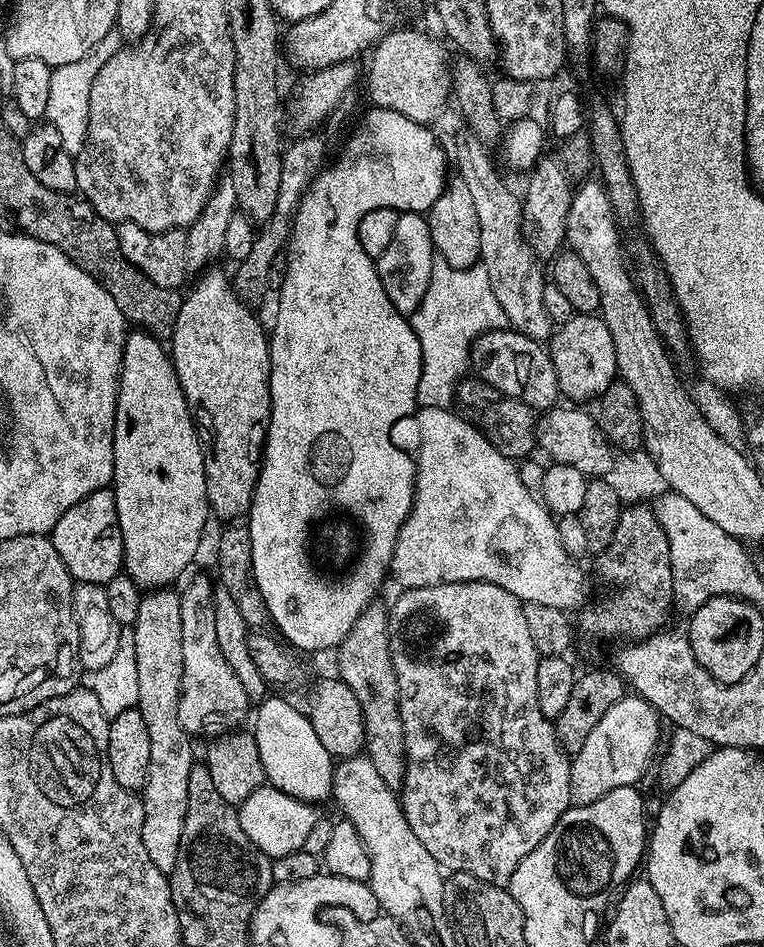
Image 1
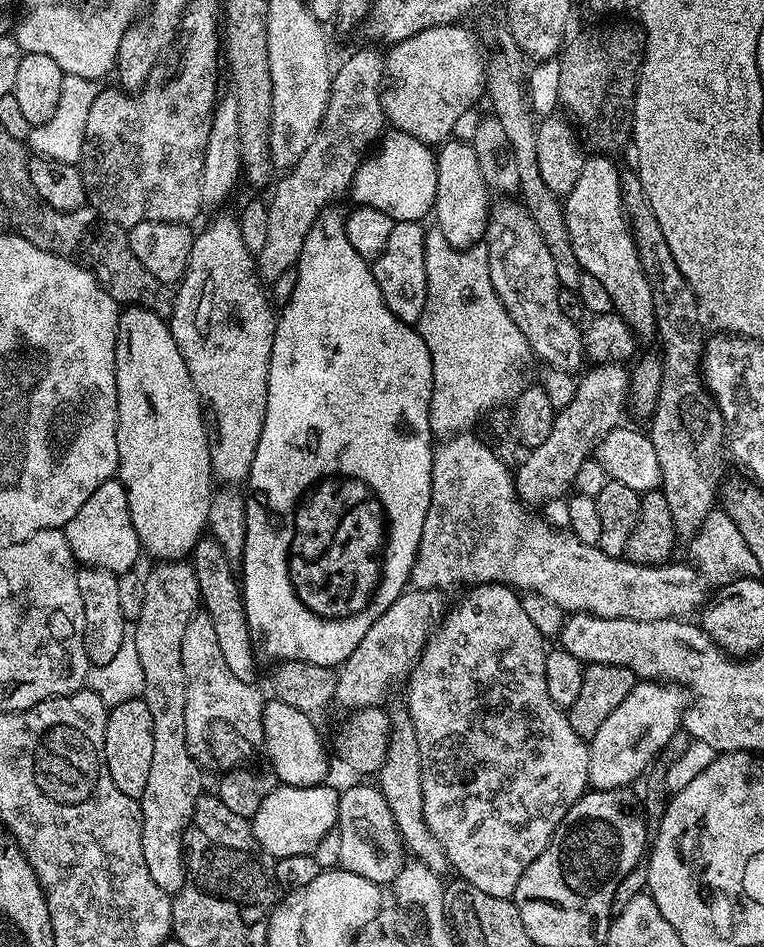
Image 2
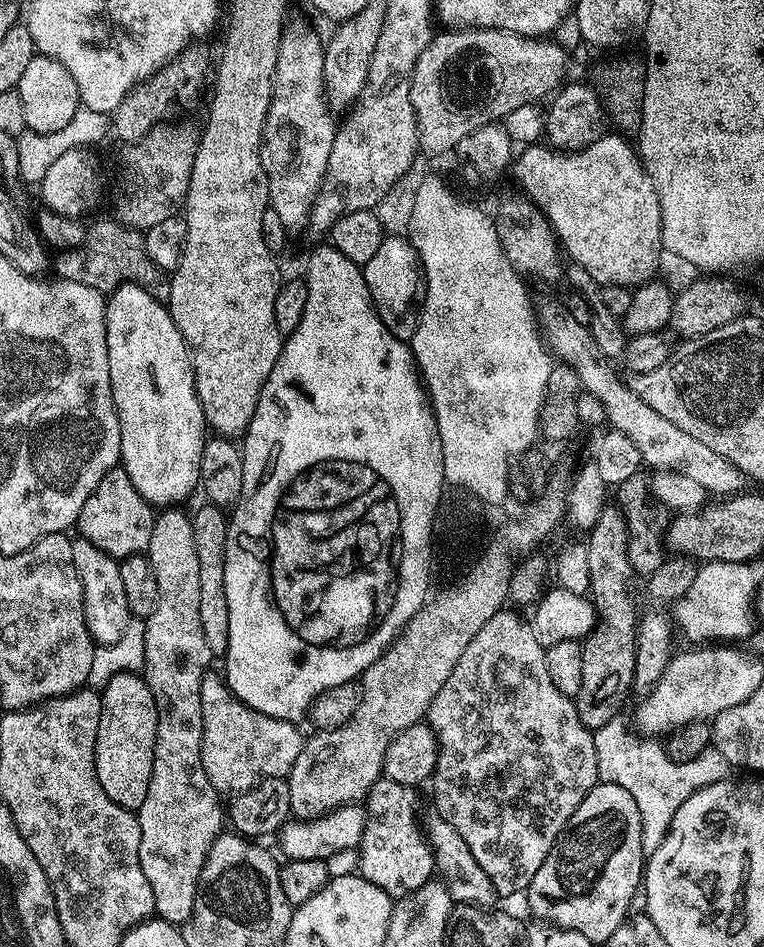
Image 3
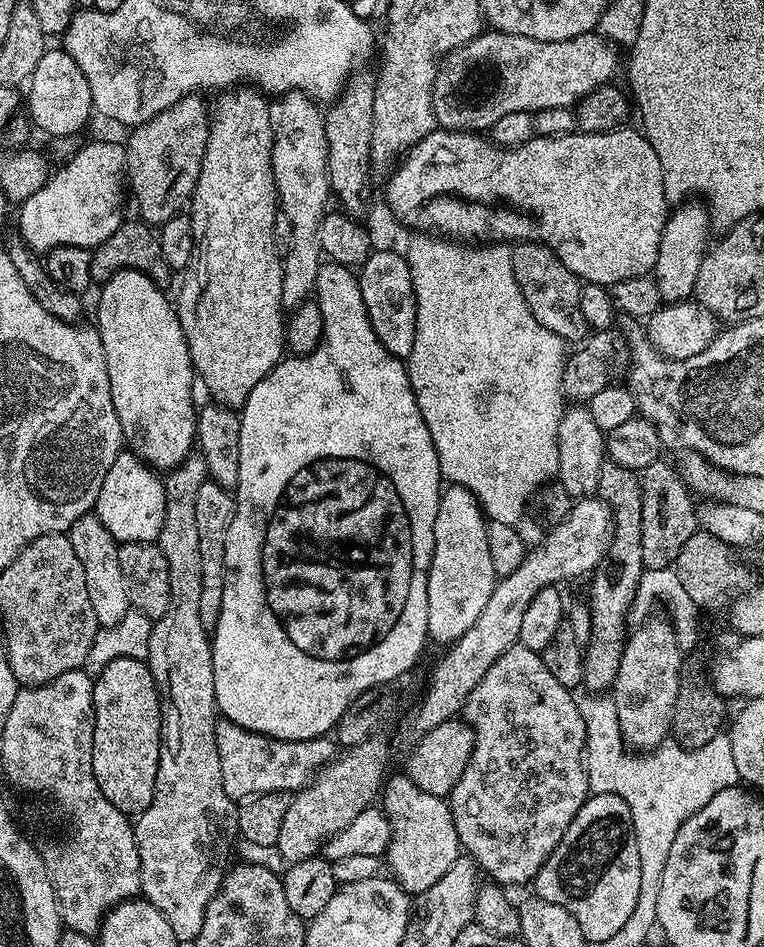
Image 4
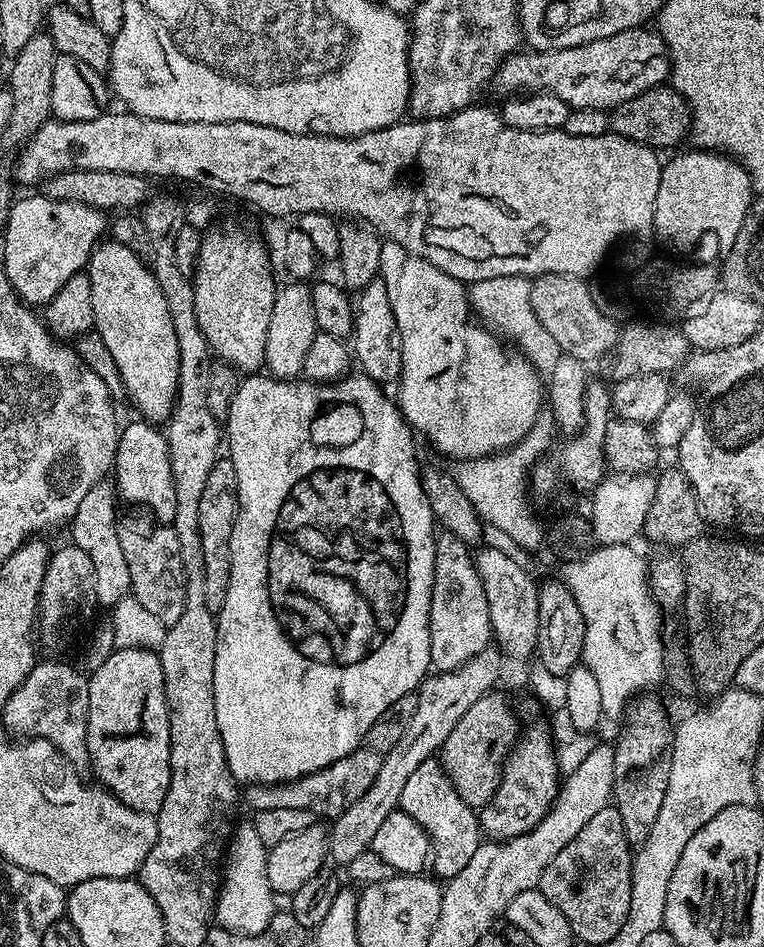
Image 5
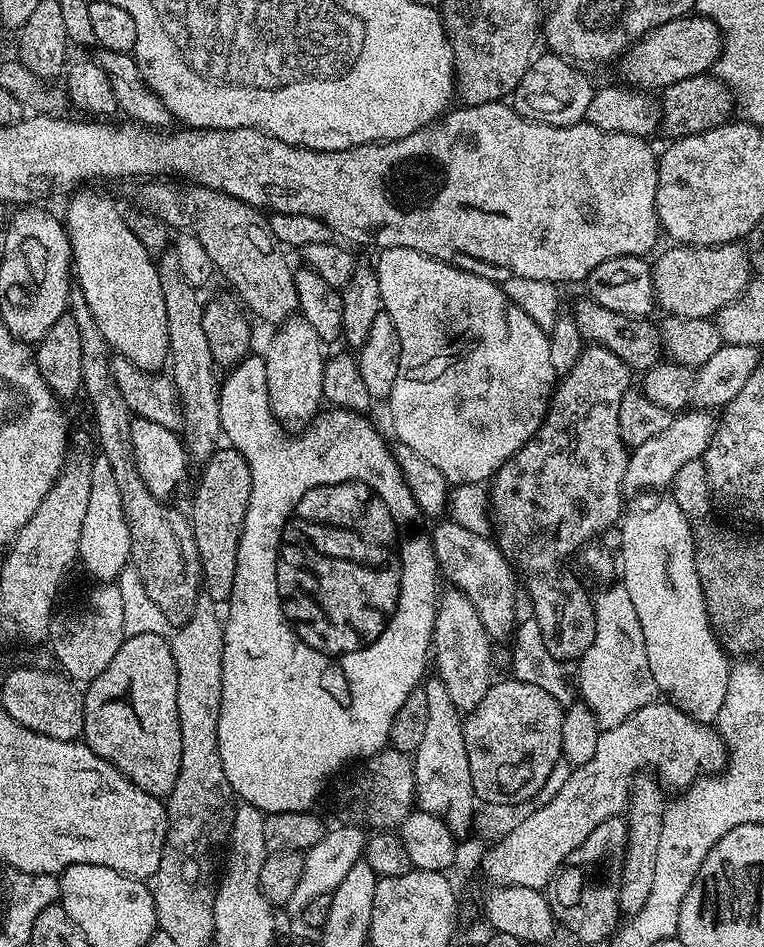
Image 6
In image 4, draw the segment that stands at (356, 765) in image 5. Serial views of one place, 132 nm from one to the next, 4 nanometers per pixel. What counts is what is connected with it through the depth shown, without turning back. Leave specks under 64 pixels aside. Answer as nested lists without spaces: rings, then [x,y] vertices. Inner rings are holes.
[[[223,718],[216,721],[216,741],[226,794],[237,802],[271,792],[295,794],[305,788],[324,765],[332,763],[338,752],[335,739],[328,736],[313,740],[272,740]]]

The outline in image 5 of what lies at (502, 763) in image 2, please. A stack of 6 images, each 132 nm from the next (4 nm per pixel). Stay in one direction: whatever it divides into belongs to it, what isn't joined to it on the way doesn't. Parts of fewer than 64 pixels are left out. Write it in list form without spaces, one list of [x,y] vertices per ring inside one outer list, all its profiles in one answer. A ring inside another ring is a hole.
[[[536,724],[533,728],[523,729],[522,735],[512,746],[508,759],[504,761],[504,770],[500,781],[488,804],[479,809],[478,819],[485,837],[493,841],[509,840],[526,834],[552,808],[560,794],[562,773],[560,763],[556,761],[554,737],[547,727]]]

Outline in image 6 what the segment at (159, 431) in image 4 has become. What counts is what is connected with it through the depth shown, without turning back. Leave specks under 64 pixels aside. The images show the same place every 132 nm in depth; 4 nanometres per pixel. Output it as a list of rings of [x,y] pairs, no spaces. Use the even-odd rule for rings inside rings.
[[[80,192],[68,204],[68,220],[66,216],[68,238],[72,242],[72,262],[74,265],[74,280],[80,283],[79,291],[84,297],[86,306],[90,306],[90,314],[94,314],[94,322],[98,322],[98,330],[106,338],[106,342],[112,347],[113,353],[125,356],[134,366],[138,366],[141,372],[159,373],[160,368],[169,363],[170,353],[168,350],[168,323],[166,322],[166,302],[162,298],[162,286],[160,285],[160,269],[153,253],[138,238],[134,238],[134,230],[130,230],[127,219],[116,209],[116,204],[108,196],[99,196],[96,192]]]

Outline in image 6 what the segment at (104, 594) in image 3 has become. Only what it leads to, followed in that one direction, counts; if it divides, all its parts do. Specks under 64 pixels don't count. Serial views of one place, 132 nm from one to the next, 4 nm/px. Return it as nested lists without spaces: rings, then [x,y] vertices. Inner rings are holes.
[[[100,454],[92,460],[90,470],[90,502],[86,502],[86,518],[82,518],[79,563],[96,579],[96,582],[116,582],[124,568],[129,567],[130,530],[126,526],[126,514],[122,510],[122,494],[118,494],[118,481]]]

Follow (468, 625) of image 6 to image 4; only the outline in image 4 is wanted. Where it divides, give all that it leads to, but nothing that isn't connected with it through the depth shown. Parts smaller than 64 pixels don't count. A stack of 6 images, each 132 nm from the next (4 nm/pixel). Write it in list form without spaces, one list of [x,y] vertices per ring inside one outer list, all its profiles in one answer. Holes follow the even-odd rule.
[[[451,484],[441,491],[438,512],[434,518],[434,550],[427,574],[427,626],[429,639],[443,646],[451,645],[461,637],[480,614],[476,612],[476,512],[480,509],[477,499],[465,487]]]

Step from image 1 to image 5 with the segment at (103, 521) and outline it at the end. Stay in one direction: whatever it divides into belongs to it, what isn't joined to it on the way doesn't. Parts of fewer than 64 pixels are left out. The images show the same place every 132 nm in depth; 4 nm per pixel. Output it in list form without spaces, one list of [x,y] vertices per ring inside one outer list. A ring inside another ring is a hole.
[[[139,422],[128,424],[119,429],[116,442],[116,462],[114,465],[114,483],[121,501],[141,504],[141,509],[155,516],[161,524],[171,525],[178,510],[178,497],[174,494],[174,474],[170,474],[168,457],[168,437],[160,432],[155,423]]]

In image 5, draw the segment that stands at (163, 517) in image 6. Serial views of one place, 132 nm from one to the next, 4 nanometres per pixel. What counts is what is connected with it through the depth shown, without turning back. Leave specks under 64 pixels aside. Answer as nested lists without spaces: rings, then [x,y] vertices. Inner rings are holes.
[[[140,514],[144,516],[124,516],[121,515],[116,522],[118,530],[118,542],[122,542],[122,555],[126,557],[126,566],[130,570],[130,586],[132,587],[131,595],[136,597],[138,602],[142,602],[142,606],[150,614],[154,614],[154,618],[158,618],[158,622],[162,622],[165,628],[174,626],[174,622],[178,622],[178,618],[182,618],[182,610],[186,606],[186,582],[184,581],[184,567],[182,566],[182,546],[178,546],[178,534],[167,524],[161,524],[156,517],[151,514]]]

